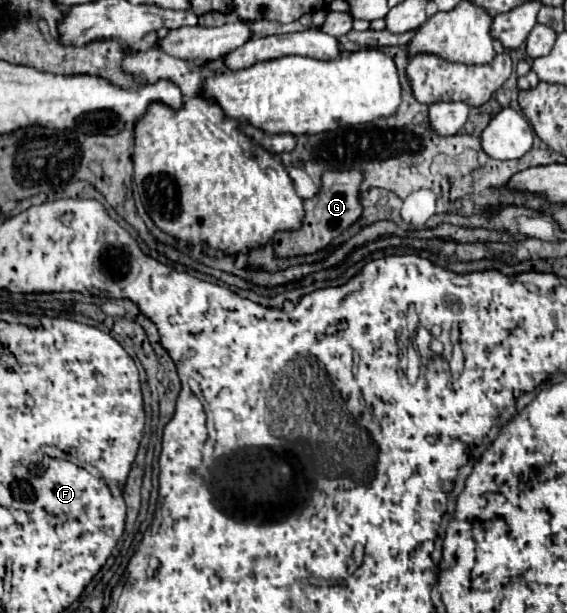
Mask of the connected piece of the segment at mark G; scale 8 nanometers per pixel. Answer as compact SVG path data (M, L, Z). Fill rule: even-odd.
M328 170L322 176L322 188L316 198L304 200L304 224L300 230L294 232L280 232L274 236L274 256L276 258L290 258L290 256L304 256L314 254L326 248L334 238L338 238L350 224L354 224L362 214L362 204L358 200L358 188L362 182L362 174L358 170Z

